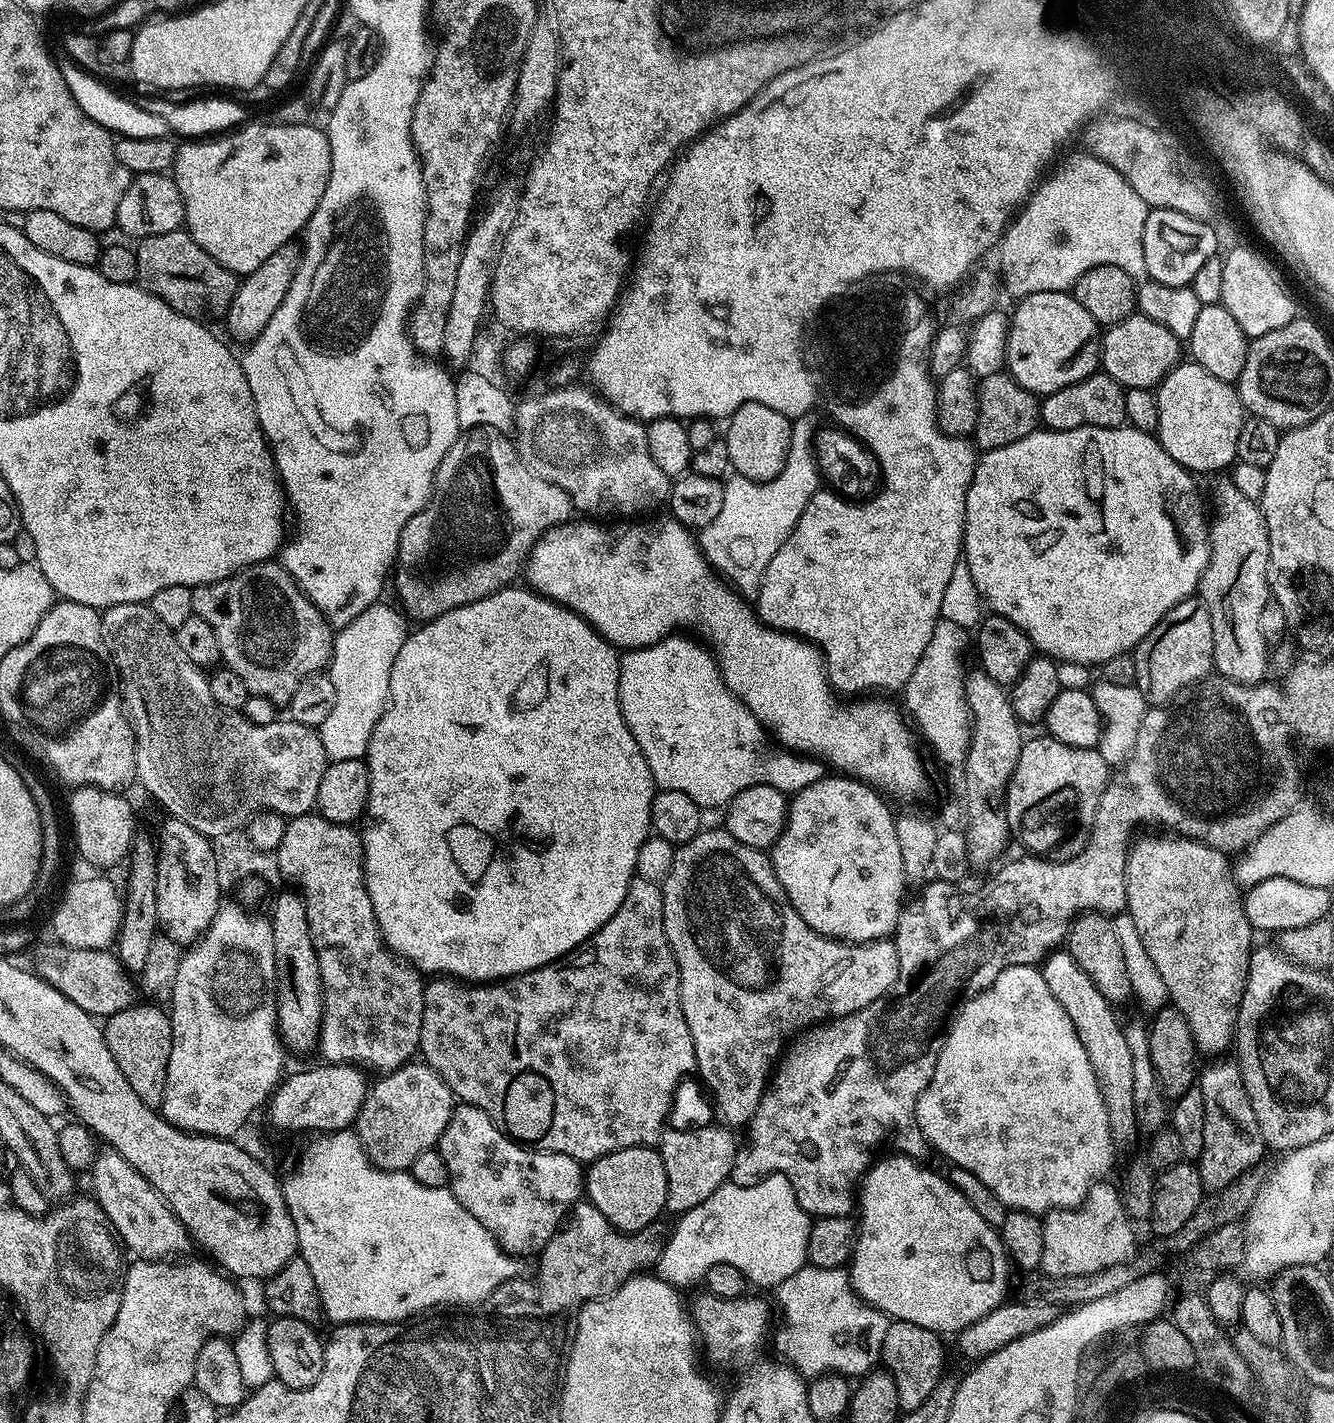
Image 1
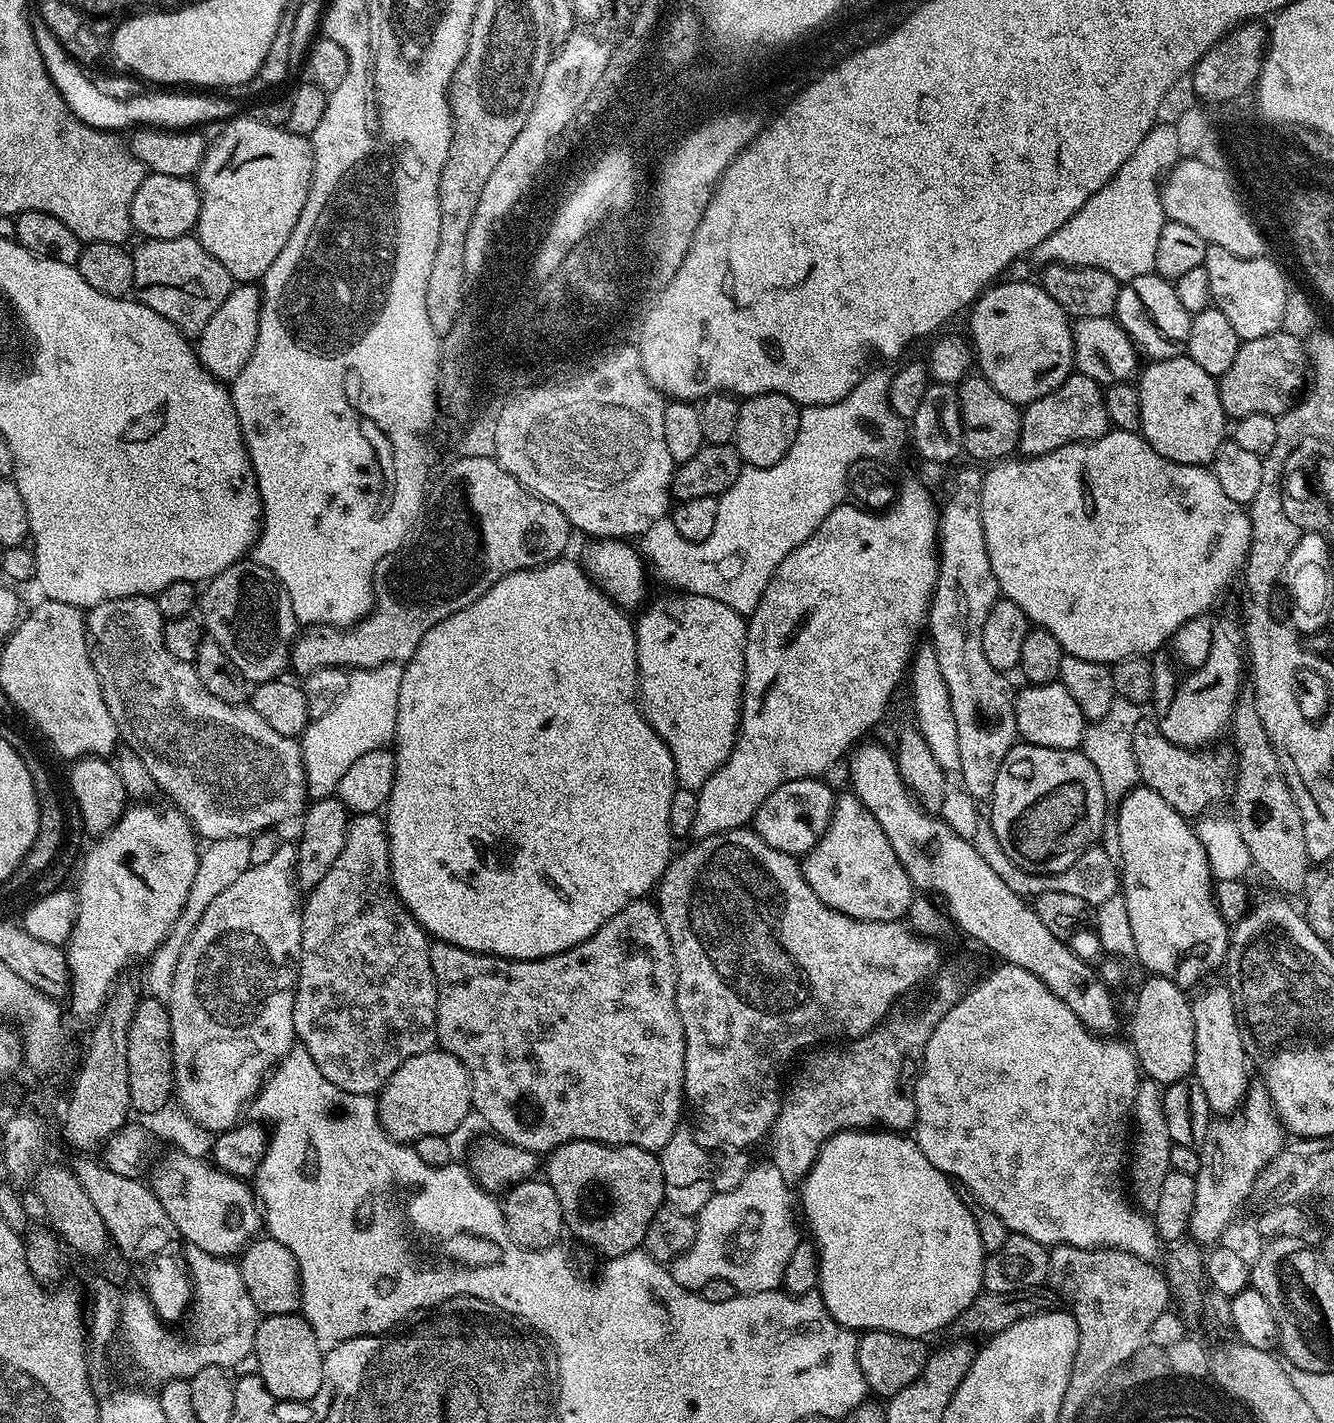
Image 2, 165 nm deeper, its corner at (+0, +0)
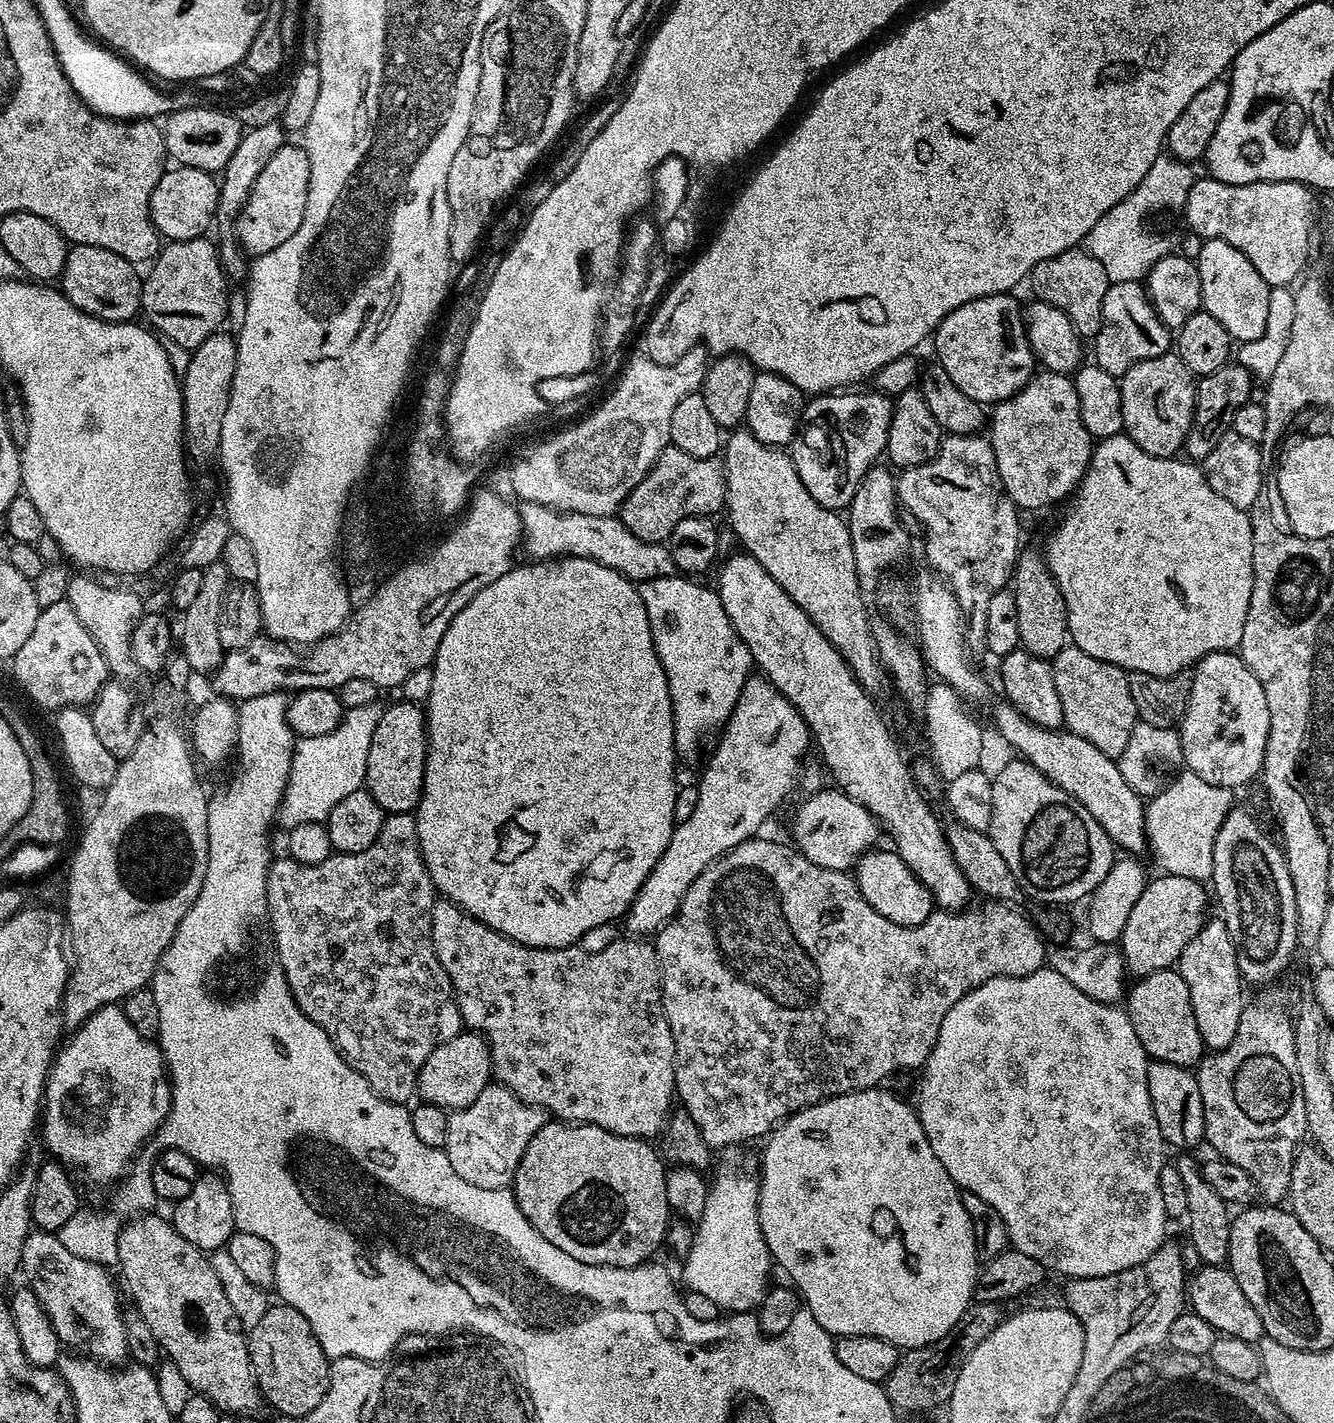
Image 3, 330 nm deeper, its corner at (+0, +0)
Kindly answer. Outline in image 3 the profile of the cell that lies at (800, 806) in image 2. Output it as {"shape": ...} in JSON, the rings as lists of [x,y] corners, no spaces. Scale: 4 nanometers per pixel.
{"shape":[[[835,786],[821,787],[809,796],[812,797],[797,806],[792,820],[796,851],[826,870],[848,872],[865,852],[877,847],[876,839],[882,836],[882,829],[876,817]]]}

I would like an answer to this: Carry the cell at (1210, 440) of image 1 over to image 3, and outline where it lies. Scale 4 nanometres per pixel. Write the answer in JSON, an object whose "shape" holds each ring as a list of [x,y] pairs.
{"shape":[[[1175,351],[1164,352],[1158,358],[1146,358],[1119,377],[1122,394],[1124,432],[1146,454],[1175,457],[1184,447],[1184,439],[1192,425],[1196,380]]]}

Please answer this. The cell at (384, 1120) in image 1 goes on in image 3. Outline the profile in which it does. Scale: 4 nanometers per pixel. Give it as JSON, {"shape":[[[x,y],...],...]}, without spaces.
{"shape":[[[462,1030],[450,1042],[438,1046],[430,1058],[420,1067],[416,1075],[416,1092],[426,1104],[433,1104],[445,1110],[455,1110],[470,1106],[478,1094],[493,1079],[492,1055],[483,1035],[471,1030]]]}

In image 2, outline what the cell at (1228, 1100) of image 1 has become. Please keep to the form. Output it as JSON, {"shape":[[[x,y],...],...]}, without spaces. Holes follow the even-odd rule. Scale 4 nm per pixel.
{"shape":[[[1227,983],[1201,987],[1191,997],[1194,1014],[1194,1079],[1200,1083],[1206,1093],[1206,1102],[1217,1117],[1232,1115],[1244,1102],[1248,1093],[1250,1079],[1250,1061],[1244,1053],[1242,1034],[1234,1010],[1234,998]],[[1201,991],[1201,992],[1200,992]],[[1200,992],[1200,993],[1199,993]]]}

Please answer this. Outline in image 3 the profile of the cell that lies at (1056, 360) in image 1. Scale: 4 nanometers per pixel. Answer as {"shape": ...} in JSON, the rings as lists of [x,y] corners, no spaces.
{"shape":[[[999,292],[966,302],[958,306],[958,310],[950,310],[950,314],[946,314],[934,333],[936,356],[940,359],[937,360],[938,367],[950,374],[950,382],[954,382],[954,386],[958,386],[966,398],[974,398],[974,402],[985,406],[995,406],[1018,394],[1018,390],[1022,390],[1022,386],[1032,380],[1038,368],[1036,355],[1028,344],[1028,332],[1024,329],[1022,304],[1014,297],[1007,292]]]}

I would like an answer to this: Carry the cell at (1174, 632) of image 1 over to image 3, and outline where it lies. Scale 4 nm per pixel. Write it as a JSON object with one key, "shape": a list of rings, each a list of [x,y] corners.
{"shape":[[[1235,651],[1206,654],[1191,669],[1190,698],[1178,731],[1182,764],[1211,786],[1238,790],[1261,775],[1270,734],[1266,693]]]}

